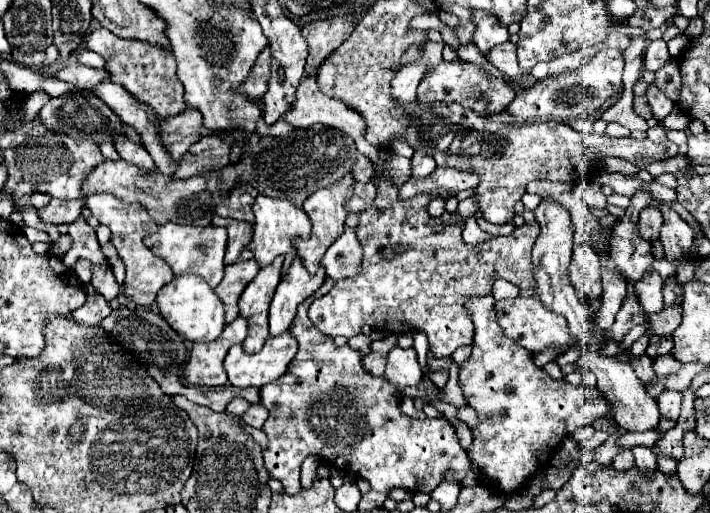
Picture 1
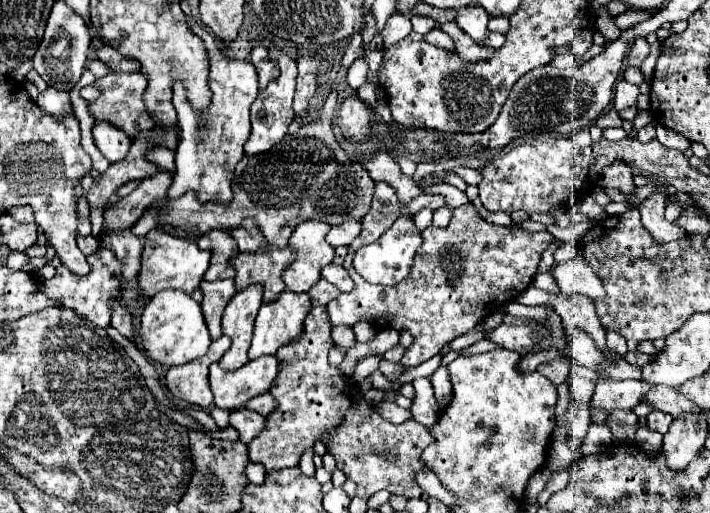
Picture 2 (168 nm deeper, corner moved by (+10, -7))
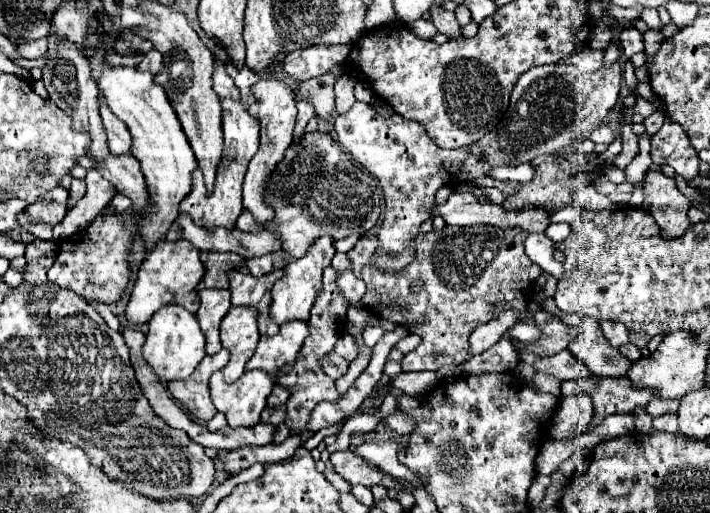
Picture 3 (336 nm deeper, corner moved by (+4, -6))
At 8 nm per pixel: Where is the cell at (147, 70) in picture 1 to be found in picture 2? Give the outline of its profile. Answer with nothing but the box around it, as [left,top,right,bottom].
[98,45,138,73]

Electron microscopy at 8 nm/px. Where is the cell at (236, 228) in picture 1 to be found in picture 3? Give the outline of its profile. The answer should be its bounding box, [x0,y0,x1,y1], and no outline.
[198,252,244,290]

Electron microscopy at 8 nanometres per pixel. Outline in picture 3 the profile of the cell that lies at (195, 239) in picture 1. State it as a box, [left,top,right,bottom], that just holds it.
[126,240,204,324]

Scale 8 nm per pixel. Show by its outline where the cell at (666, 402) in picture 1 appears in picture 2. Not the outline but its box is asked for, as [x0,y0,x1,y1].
[646,411,672,433]

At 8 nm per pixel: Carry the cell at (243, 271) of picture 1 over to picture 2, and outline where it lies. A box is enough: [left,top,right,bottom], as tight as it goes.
[202,279,236,341]

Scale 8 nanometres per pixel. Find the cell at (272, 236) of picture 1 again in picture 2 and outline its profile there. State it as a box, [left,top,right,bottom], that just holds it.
[230,249,294,303]

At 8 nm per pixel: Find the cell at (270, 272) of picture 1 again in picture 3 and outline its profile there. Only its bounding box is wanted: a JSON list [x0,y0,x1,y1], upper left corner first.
[220,306,260,382]

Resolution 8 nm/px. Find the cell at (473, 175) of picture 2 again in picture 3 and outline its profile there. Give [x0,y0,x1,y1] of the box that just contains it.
[488,164,534,184]

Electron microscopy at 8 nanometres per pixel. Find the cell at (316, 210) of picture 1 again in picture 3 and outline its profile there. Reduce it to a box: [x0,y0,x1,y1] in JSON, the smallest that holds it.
[270,236,336,324]

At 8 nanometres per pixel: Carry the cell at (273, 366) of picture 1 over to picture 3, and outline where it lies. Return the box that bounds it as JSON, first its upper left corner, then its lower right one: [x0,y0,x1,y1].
[210,370,274,426]

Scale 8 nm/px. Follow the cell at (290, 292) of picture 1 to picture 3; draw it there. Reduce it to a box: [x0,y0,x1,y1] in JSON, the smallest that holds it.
[246,320,310,376]

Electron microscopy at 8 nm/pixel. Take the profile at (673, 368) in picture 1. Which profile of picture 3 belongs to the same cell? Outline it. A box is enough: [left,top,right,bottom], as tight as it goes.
[568,316,632,378]

